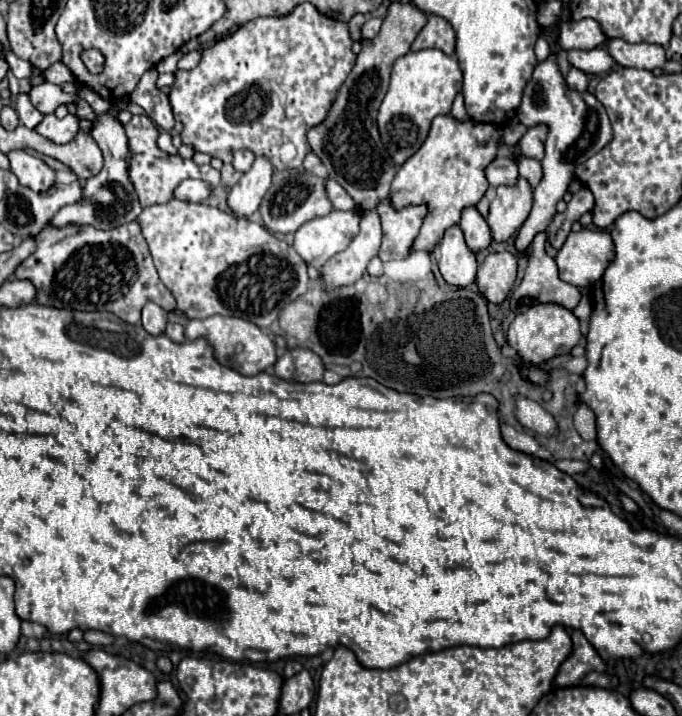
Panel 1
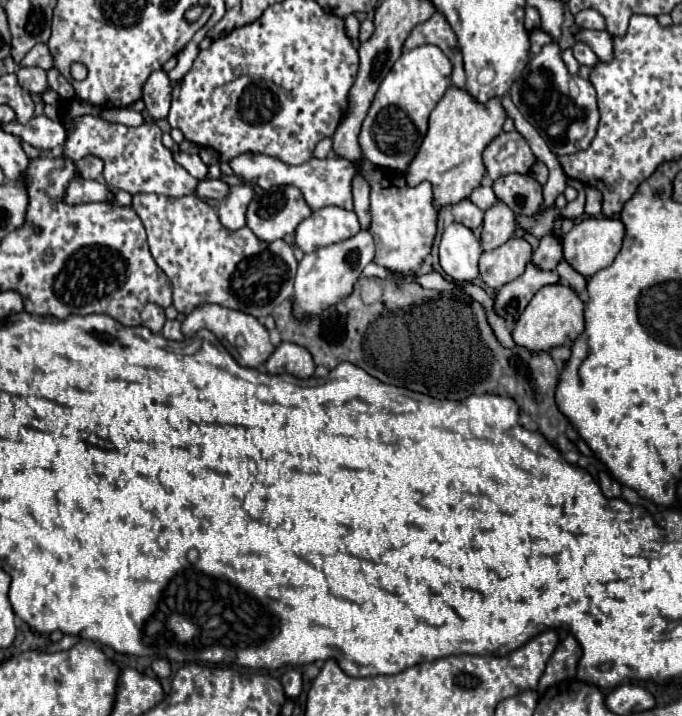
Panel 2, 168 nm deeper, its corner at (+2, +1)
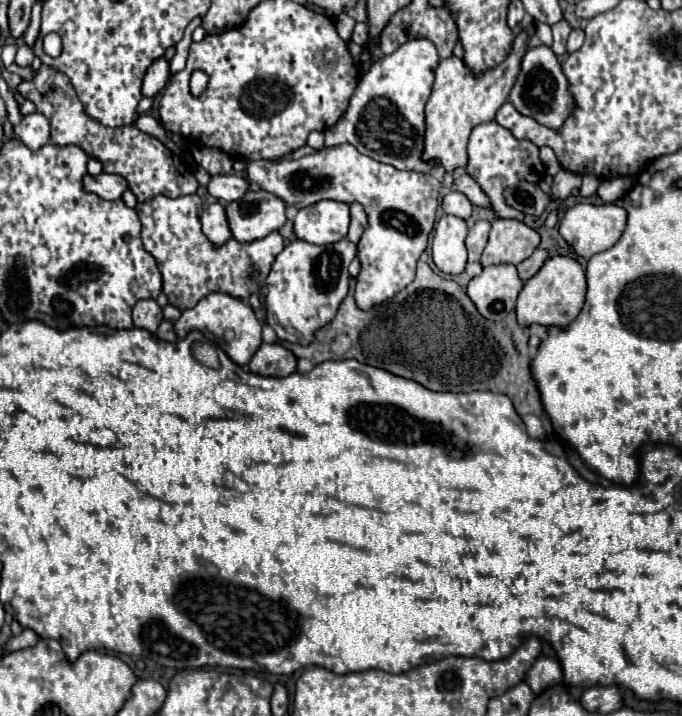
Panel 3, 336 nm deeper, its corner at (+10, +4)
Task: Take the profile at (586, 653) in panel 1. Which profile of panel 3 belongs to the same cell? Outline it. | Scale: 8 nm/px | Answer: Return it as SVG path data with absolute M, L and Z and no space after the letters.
M539 657L525 675L525 683L533 689L533 693L541 693L549 685L561 681L563 681L563 671L555 657Z

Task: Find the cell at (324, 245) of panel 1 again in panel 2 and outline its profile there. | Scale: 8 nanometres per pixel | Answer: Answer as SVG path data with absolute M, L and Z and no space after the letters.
M325 206L311 212L311 216L297 226L295 242L303 252L315 252L321 246L347 240L359 230L361 228L355 212L337 206Z

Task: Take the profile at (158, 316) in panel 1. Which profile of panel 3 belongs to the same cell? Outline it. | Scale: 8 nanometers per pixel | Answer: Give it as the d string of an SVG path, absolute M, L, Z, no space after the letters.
M141 299L133 307L133 325L135 327L155 333L161 321L163 321L163 313L155 299Z

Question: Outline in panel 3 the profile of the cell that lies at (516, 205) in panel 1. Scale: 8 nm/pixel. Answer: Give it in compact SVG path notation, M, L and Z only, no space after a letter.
M475 221L475 225L469 229L467 235L467 251L469 251L469 261L479 261L485 245L487 245L487 237L489 237L489 229L491 229L491 221Z

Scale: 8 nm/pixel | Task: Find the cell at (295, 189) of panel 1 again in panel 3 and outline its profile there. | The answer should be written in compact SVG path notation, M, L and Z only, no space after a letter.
M259 189L247 191L241 199L227 203L227 219L237 241L249 243L279 231L287 217L287 205L273 193Z

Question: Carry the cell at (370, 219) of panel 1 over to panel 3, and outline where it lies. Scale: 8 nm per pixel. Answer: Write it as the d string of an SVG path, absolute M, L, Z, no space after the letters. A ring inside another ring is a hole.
M347 237L331 245L291 241L273 263L267 277L267 323L281 341L309 345L313 333L329 323L349 291L349 263L357 257L357 243ZM271 311L271 313L269 313Z

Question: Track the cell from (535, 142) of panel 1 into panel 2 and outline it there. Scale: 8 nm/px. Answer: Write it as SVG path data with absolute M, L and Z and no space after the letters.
M501 132L483 152L483 164L495 182L507 174L529 174L535 156L519 132Z

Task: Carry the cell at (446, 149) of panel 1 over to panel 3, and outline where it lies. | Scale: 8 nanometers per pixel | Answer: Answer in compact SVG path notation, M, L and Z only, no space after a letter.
M521 31L513 41L513 51L509 53L509 57L499 67L489 69L479 77L473 77L473 73L457 57L449 57L439 63L435 71L435 85L425 105L427 129L423 161L437 161L437 167L443 167L447 173L453 173L455 169L467 165L469 135L477 125L493 121L499 107L507 101L509 89L513 87L513 81L519 73L521 57L527 49L527 39L527 33Z

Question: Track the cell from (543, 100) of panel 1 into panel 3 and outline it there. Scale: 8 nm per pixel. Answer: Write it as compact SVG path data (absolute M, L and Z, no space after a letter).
M539 45L539 47L531 47L525 51L525 55L521 59L521 71L509 93L509 103L513 103L513 107L521 115L533 117L539 125L545 125L553 131L559 131L563 127L565 119L569 115L573 115L575 99L569 91L569 81L563 75L557 55L549 47Z

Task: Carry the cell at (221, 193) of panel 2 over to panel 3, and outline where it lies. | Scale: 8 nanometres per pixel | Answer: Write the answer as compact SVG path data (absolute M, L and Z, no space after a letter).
M213 175L207 185L207 191L215 199L223 199L225 203L229 203L247 191L247 179L239 175Z

